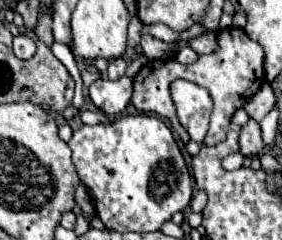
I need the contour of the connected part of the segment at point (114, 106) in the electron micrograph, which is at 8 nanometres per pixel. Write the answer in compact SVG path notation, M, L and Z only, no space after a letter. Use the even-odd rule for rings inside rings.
M122 76L118 80L100 78L90 86L90 100L100 108L108 118L114 118L124 112L132 98L132 78Z

